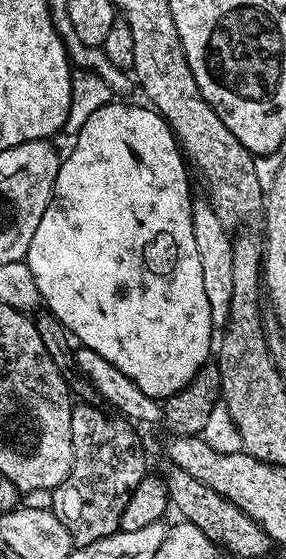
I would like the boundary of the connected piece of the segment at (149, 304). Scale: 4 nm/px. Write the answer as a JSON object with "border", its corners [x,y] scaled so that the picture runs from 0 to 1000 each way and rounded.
{"border":[[[388,181],[378,190],[336,195],[336,202],[308,209],[294,231],[273,234],[245,279],[234,284],[227,279],[206,290],[189,347],[175,352],[175,365],[154,374],[154,388],[140,388],[140,403],[126,403],[126,417],[112,417],[112,438],[98,438],[84,467],[98,481],[112,481],[112,496],[126,503],[126,517],[157,555],[196,565],[283,619],[350,631],[364,646],[392,646],[392,653],[406,653],[406,660],[420,660],[434,674],[476,682],[476,689],[490,689],[490,696],[503,696],[517,710],[573,717],[587,708],[643,696],[643,689],[657,689],[738,640],[734,605],[755,599],[755,587],[724,526],[713,524],[699,453],[685,453],[685,424],[671,424],[671,347],[664,349],[664,320],[650,315],[657,292],[643,272],[612,249],[601,229],[535,191],[465,191],[455,184],[462,182]]]}

